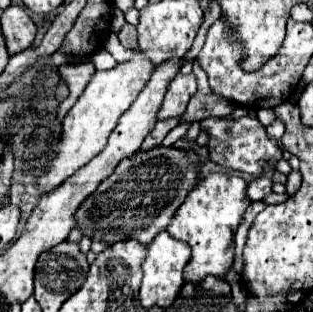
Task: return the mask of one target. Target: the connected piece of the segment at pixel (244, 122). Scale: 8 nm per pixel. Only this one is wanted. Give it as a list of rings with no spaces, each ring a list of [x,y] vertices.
[[[244,115],[240,119],[228,121],[230,117],[210,117],[202,121],[202,129],[206,129],[210,133],[210,141],[208,141],[208,151],[210,151],[210,159],[216,161],[218,165],[230,167],[230,169],[238,169],[244,173],[252,173],[252,175],[262,175],[266,171],[266,167],[270,167],[270,171],[276,169],[276,163],[282,159],[282,149],[278,145],[278,141],[268,139],[264,125],[256,119],[256,115]]]

